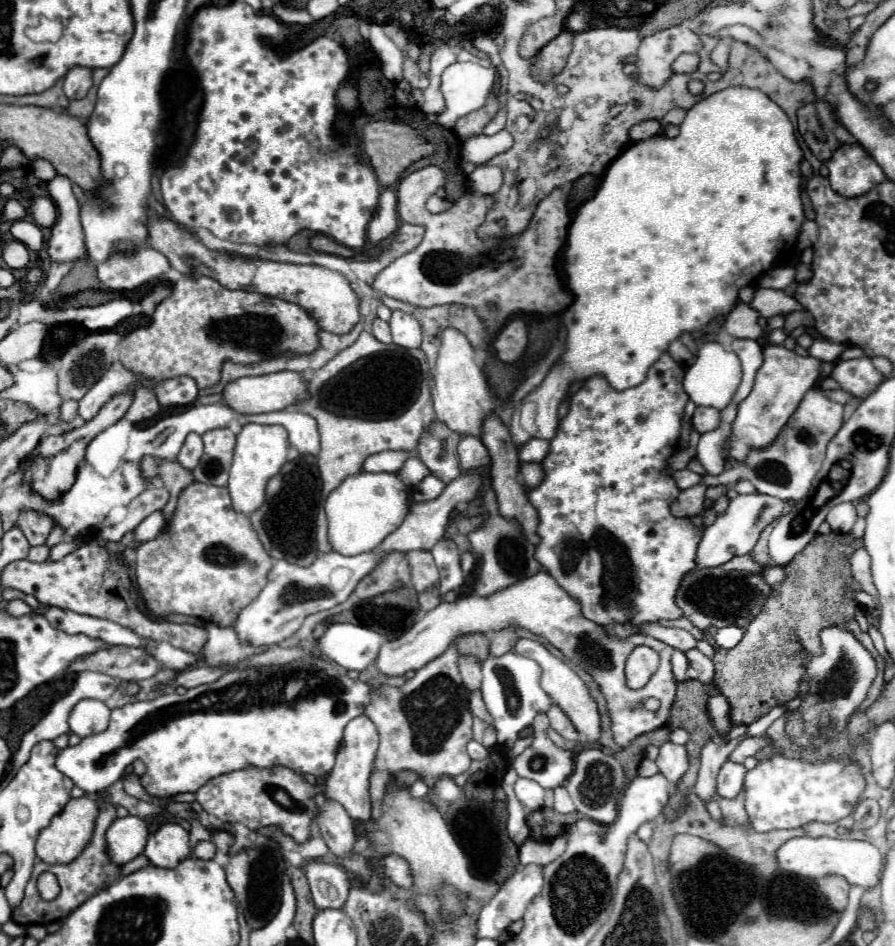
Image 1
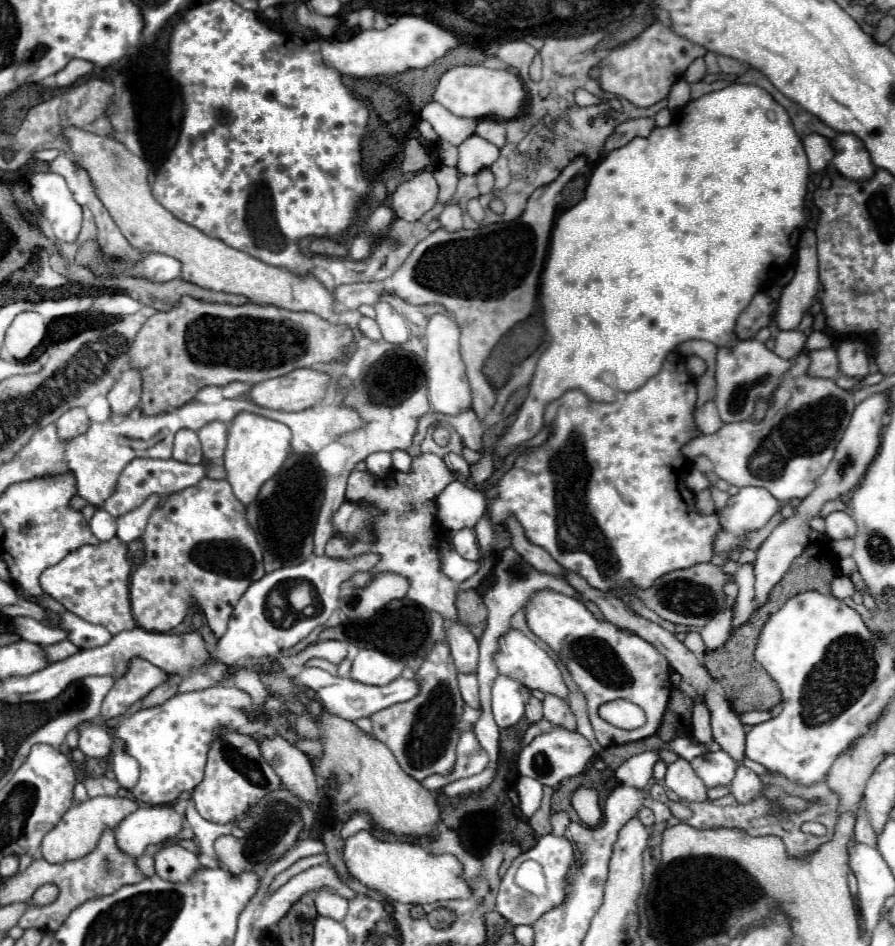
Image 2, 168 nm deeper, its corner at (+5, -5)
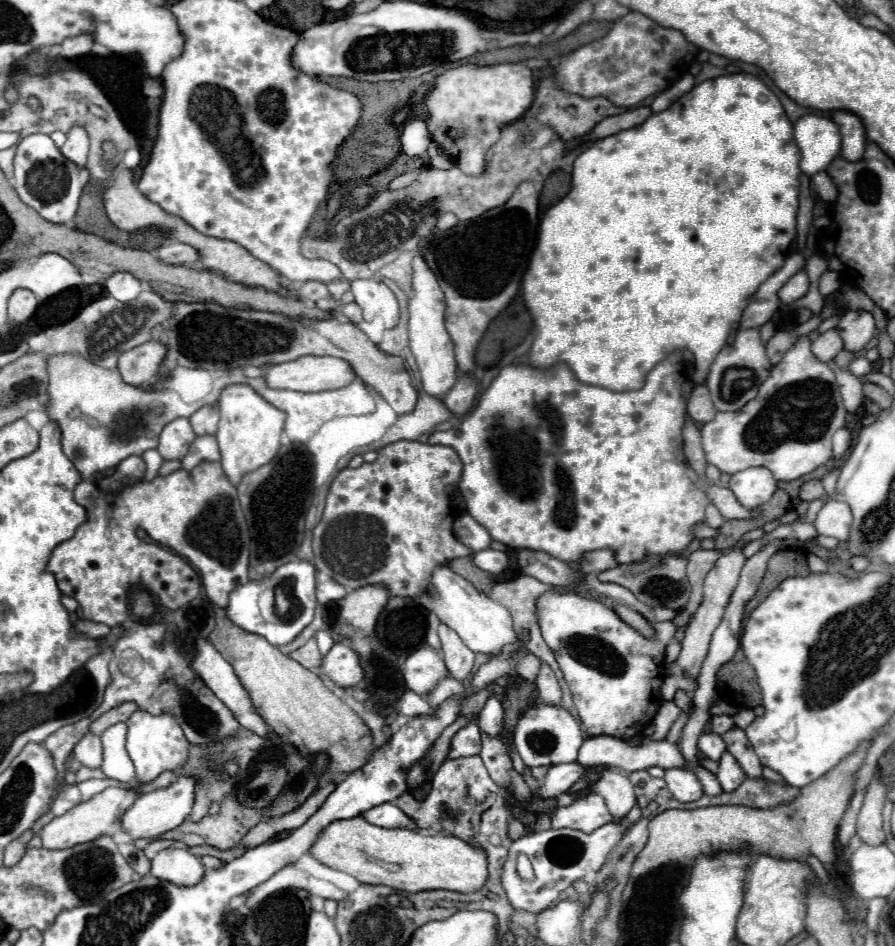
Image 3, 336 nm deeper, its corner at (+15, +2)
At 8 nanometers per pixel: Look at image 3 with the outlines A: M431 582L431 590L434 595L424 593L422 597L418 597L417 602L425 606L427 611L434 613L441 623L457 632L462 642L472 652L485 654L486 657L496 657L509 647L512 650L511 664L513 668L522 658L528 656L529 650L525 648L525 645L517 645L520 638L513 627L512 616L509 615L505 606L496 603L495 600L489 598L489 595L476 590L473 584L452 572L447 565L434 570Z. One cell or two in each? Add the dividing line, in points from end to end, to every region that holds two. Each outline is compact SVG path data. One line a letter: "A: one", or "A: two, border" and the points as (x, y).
A: one

